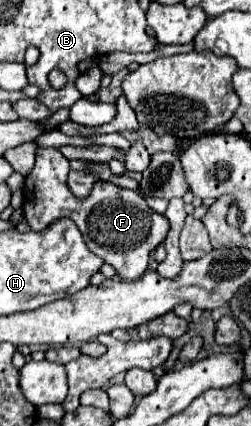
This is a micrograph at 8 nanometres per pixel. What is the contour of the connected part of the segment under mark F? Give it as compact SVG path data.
M42 148L42 150L38 150L36 166L34 166L34 170L32 170L32 172L26 176L26 180L24 180L24 204L22 204L22 212L24 212L24 218L26 218L26 222L30 224L30 228L36 230L36 232L40 232L40 230L44 230L48 224L52 224L54 220L68 216L68 218L72 218L72 220L76 222L76 226L80 228L86 246L88 246L96 256L100 256L106 264L114 266L116 272L118 272L118 276L120 276L122 280L136 280L136 278L140 278L140 276L146 272L146 268L148 268L150 252L156 250L156 248L166 240L166 236L168 236L168 230L170 230L168 218L166 218L164 214L154 212L140 196L130 198L130 196L126 194L128 190L118 188L118 186L108 184L108 182L98 182L98 184L94 184L90 196L86 196L86 198L76 198L76 196L70 192L68 182L66 182L68 172L70 172L70 162L68 162L56 148Z

